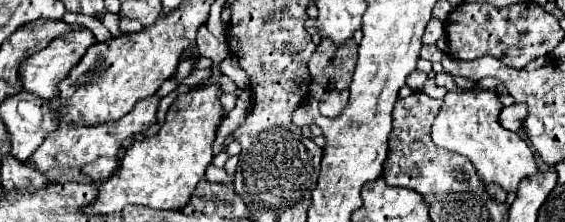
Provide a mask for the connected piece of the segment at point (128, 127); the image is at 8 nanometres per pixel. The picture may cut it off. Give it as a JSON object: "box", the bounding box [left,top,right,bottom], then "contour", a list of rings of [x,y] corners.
{"box":[28,96,158,184],"contour":[[[150,96],[146,100],[140,100],[132,112],[122,116],[120,120],[98,124],[94,128],[58,128],[50,136],[46,136],[44,144],[30,156],[28,164],[44,174],[48,182],[78,182],[78,184],[94,184],[94,180],[86,174],[82,174],[82,166],[100,158],[116,158],[122,142],[130,136],[144,134],[150,124],[156,122],[156,108],[158,108],[158,98]]]}

